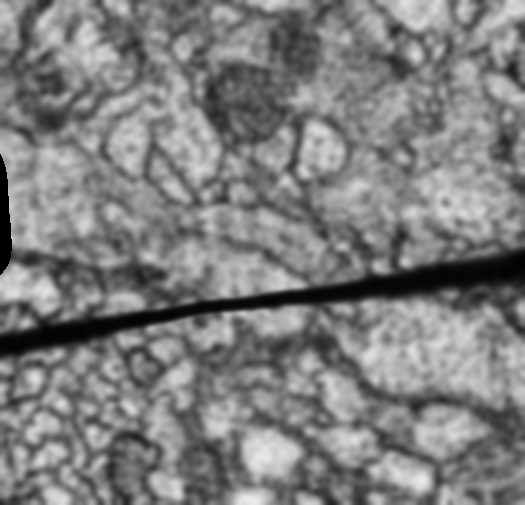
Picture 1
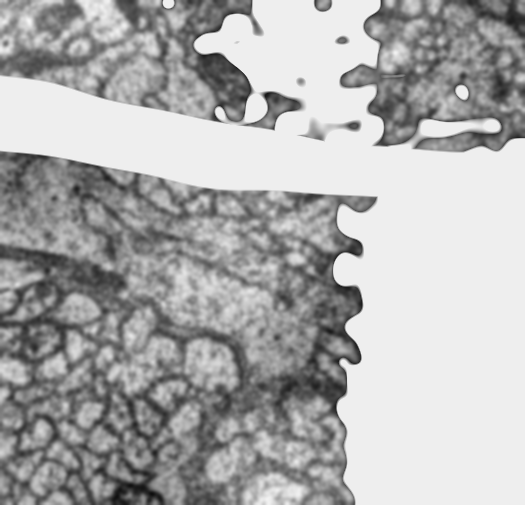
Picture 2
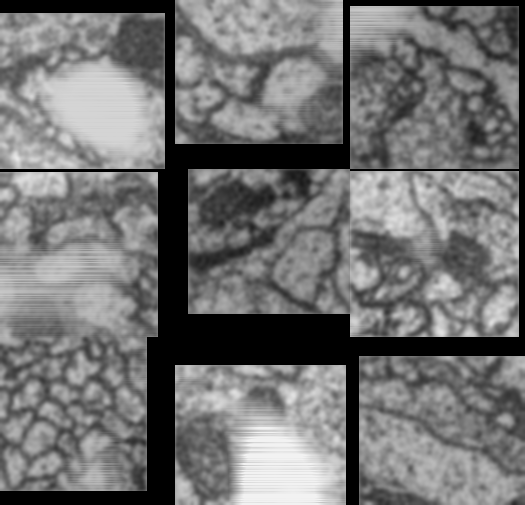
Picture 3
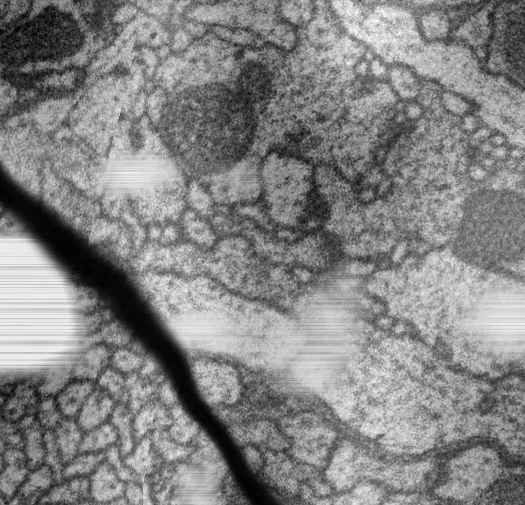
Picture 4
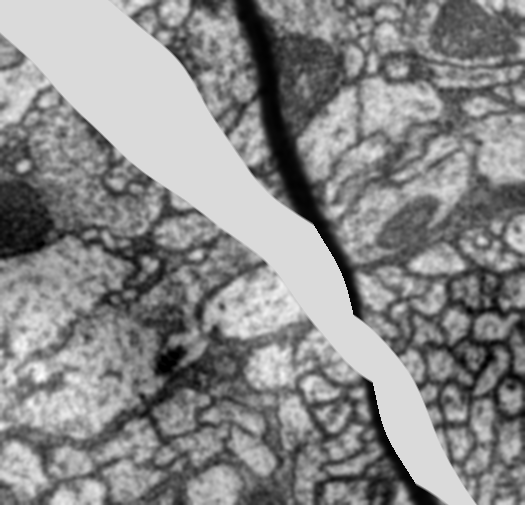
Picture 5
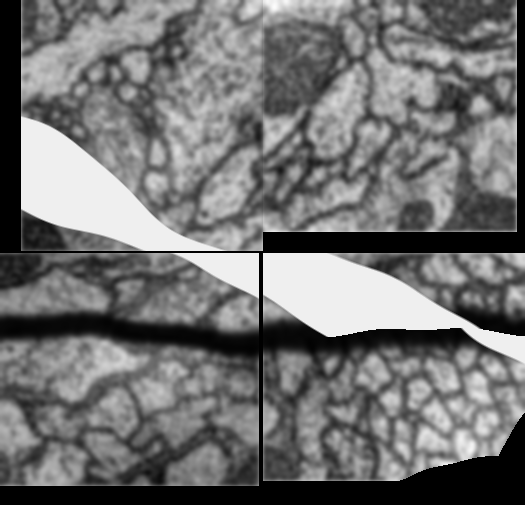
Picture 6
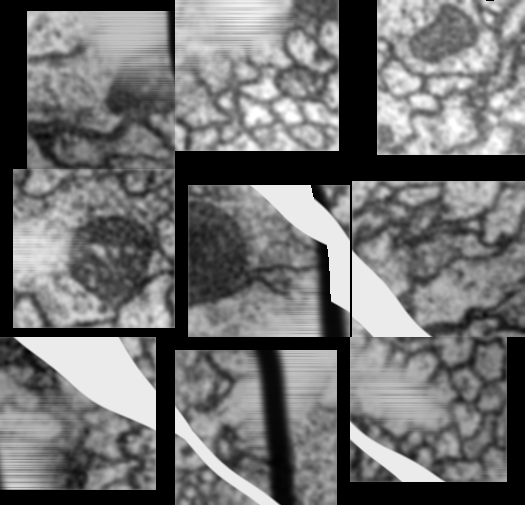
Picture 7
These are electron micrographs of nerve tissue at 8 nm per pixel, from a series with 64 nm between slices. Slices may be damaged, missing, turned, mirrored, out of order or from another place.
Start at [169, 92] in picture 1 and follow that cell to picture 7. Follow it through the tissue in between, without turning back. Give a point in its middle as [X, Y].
[468, 190]

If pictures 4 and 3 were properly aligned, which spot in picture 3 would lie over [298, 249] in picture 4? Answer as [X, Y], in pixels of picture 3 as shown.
[502, 400]

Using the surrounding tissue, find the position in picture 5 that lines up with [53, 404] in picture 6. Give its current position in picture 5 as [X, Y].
[61, 445]

